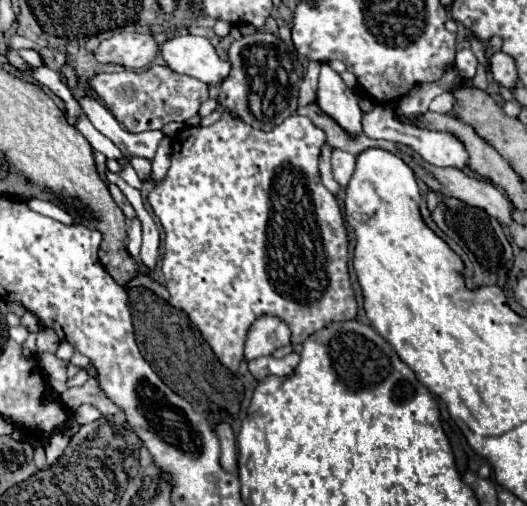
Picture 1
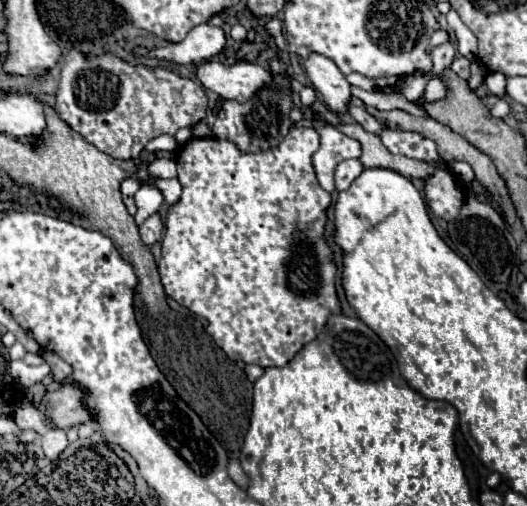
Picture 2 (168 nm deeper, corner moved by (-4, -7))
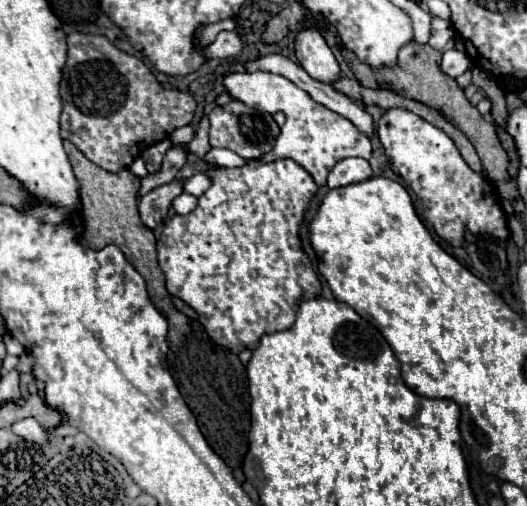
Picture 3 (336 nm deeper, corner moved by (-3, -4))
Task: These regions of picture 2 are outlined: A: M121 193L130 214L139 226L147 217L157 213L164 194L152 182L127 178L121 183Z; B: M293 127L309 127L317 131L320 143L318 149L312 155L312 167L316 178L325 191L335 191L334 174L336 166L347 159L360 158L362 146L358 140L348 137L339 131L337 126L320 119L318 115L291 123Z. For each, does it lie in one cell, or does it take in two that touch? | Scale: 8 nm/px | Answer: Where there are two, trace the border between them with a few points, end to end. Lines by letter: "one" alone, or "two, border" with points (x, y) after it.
A: two, border (143, 183), (133, 195), (133, 201), (136, 206), (134, 215)
B: one

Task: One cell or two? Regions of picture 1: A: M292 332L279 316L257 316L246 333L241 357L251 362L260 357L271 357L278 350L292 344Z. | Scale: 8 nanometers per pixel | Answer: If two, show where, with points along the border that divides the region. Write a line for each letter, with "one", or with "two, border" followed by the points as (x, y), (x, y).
A: one

